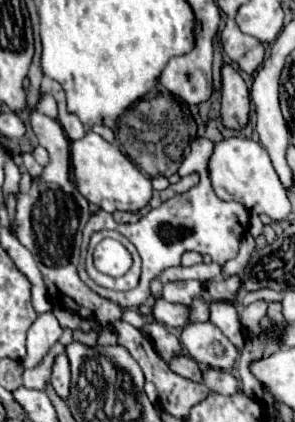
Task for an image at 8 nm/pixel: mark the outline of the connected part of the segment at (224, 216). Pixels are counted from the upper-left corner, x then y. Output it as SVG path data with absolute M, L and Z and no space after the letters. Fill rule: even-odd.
M195 138L191 142L189 154L185 156L181 168L179 168L179 176L187 176L191 172L199 174L199 184L193 186L191 190L187 190L185 194L177 194L169 200L165 200L161 206L149 210L139 222L135 224L117 224L113 220L111 214L99 210L91 216L91 220L87 222L85 230L83 230L83 244L81 244L81 262L79 262L79 278L99 296L119 304L123 310L127 308L137 308L141 304L145 306L153 306L155 298L151 296L151 292L145 292L145 286L149 286L149 282L153 278L159 276L159 272L163 272L165 268L171 266L179 266L181 254L187 250L195 250L199 254L211 254L213 262L217 264L225 264L229 258L233 258L233 254L237 254L237 246L241 242L241 236L247 232L249 228L249 212L245 210L245 206L241 206L239 202L223 202L213 194L211 182L209 182L209 172L207 172L207 160L209 154L213 152L213 142L207 138ZM103 228L109 230L117 230L123 236L127 236L135 248L139 250L139 256L143 260L143 272L141 272L141 280L137 284L137 288L129 290L129 292L115 292L115 290L107 290L107 288L99 288L87 274L85 274L85 250L89 244L89 238L93 232L99 232Z

